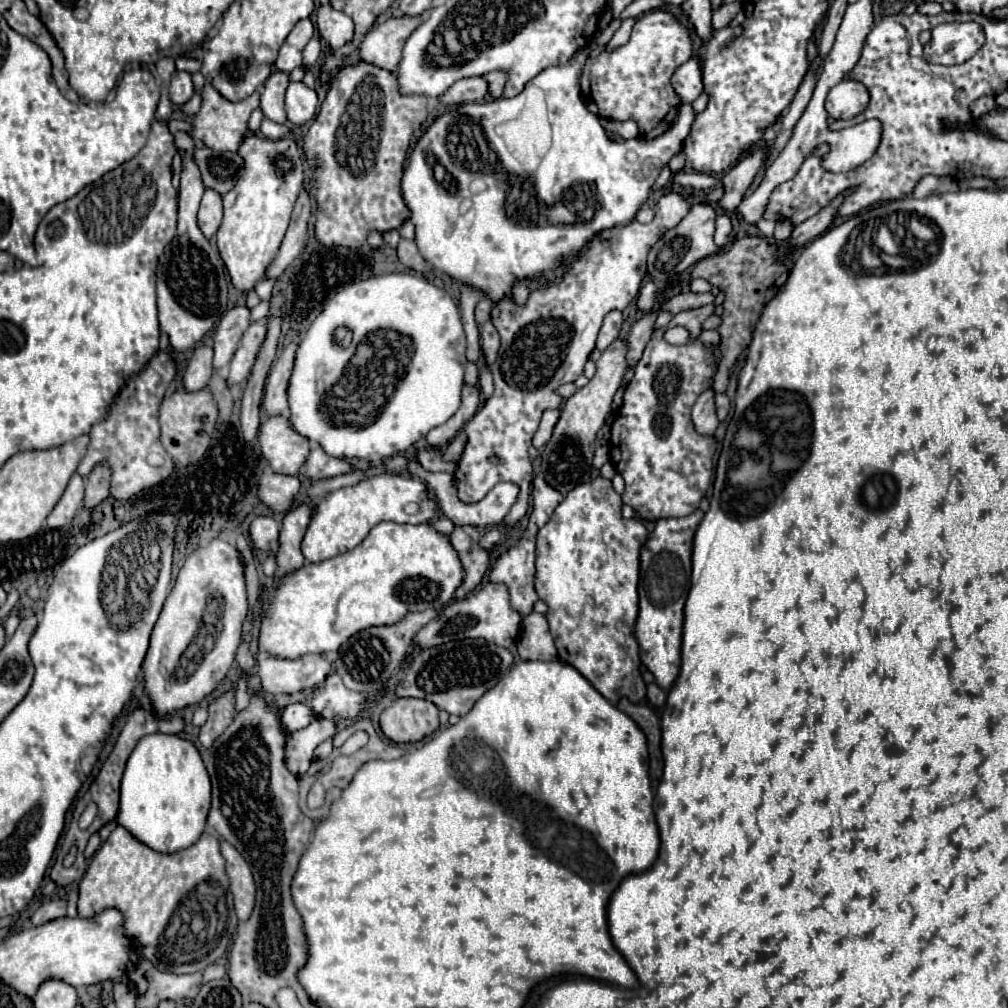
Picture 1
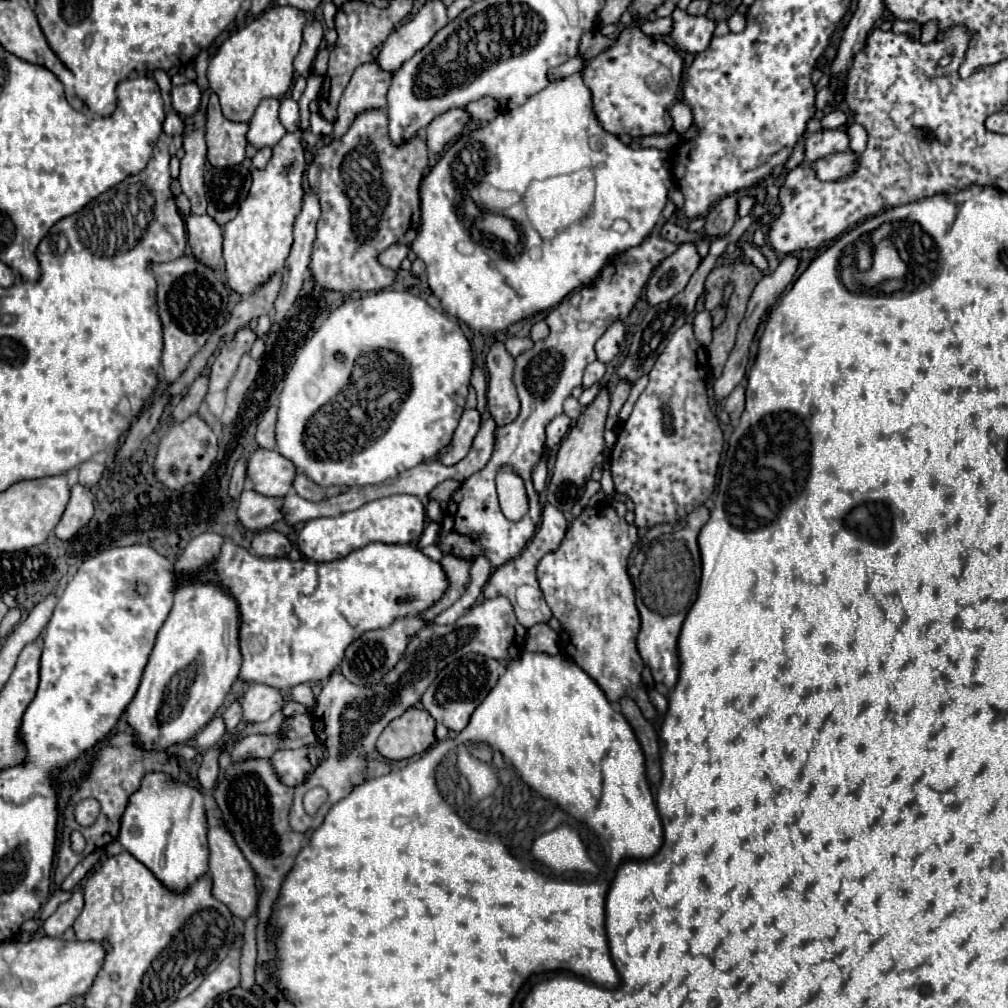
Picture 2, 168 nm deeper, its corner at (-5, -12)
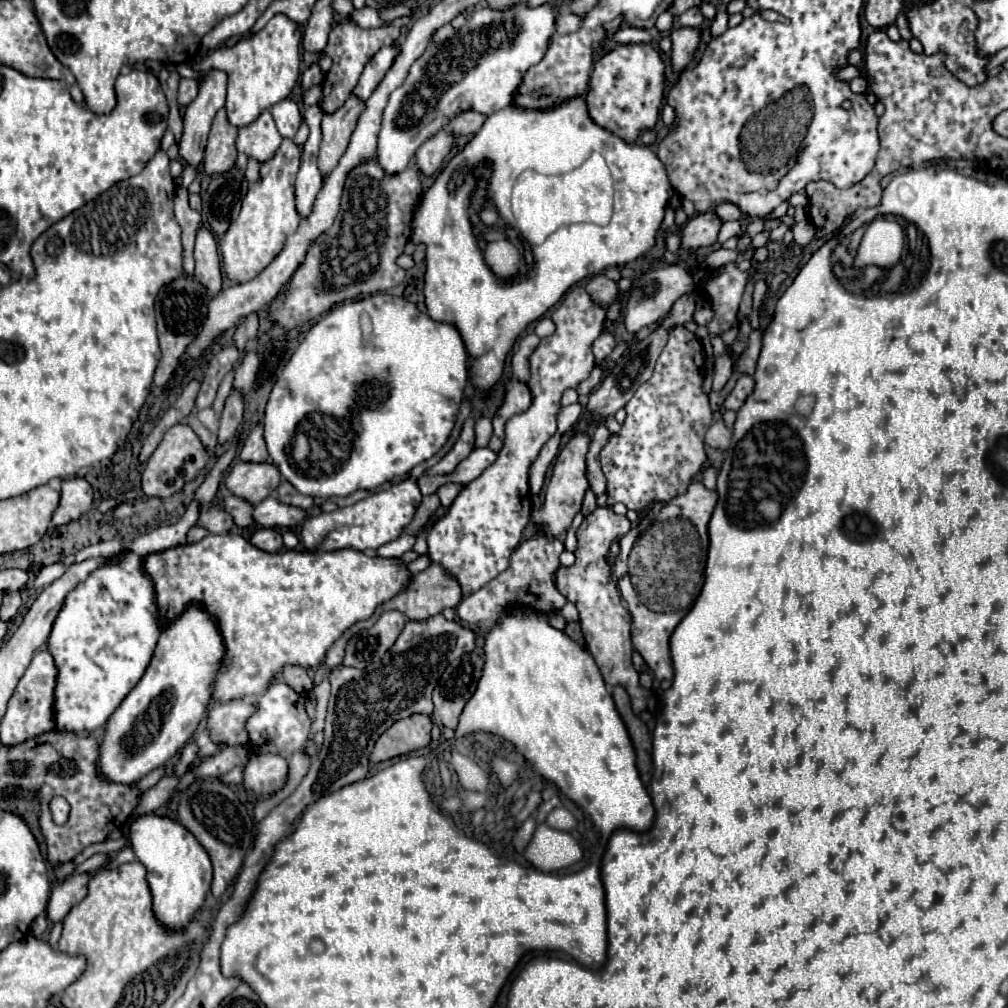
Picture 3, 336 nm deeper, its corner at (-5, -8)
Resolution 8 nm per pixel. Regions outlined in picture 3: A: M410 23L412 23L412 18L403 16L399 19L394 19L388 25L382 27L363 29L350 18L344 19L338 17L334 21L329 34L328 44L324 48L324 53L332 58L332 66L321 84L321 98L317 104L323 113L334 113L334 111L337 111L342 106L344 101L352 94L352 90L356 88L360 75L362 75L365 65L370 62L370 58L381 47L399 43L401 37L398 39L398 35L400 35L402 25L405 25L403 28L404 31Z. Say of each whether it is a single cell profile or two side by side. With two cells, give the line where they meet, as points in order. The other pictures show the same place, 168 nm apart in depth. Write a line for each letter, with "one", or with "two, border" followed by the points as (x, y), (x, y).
A: one

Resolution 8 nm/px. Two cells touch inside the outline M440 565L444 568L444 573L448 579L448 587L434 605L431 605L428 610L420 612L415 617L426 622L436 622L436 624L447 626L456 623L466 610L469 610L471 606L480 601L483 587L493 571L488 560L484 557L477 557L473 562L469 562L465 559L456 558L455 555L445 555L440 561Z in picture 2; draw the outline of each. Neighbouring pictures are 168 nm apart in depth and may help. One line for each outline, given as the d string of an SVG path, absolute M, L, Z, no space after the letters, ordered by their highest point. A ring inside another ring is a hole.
M445 555L440 561L440 565L444 568L444 573L448 579L448 587L434 605L415 616L426 622L435 622L436 617L442 611L449 609L455 601L458 601L468 588L471 562L456 558L455 555Z
M477 557L471 562L470 578L468 588L462 597L455 601L449 609L446 609L436 617L436 624L451 625L458 621L466 610L478 603L481 599L481 593L486 582L488 582L493 571L490 568L488 560L484 557Z

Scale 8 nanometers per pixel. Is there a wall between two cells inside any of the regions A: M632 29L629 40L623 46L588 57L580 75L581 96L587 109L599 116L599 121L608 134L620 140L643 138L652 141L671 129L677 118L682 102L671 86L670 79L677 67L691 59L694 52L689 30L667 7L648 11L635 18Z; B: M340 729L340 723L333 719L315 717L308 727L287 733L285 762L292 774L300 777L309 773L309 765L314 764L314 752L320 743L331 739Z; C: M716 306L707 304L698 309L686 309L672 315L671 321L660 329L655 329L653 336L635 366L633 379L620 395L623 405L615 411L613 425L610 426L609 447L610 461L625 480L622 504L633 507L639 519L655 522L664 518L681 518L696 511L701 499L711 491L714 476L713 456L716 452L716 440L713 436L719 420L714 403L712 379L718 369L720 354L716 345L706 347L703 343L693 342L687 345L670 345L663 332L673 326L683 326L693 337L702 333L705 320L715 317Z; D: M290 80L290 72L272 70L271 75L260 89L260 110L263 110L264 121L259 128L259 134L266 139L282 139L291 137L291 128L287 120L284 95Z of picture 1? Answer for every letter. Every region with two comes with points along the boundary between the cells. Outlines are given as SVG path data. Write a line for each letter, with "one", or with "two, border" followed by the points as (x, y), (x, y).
A: two, border (599, 116), (617, 120), (631, 119), (636, 124), (640, 137)
B: one
C: two, border (711, 386), (694, 401), (691, 409), (691, 422), (701, 435), (712, 436)
D: two, border (264, 118), (270, 118), (279, 123), (287, 123)

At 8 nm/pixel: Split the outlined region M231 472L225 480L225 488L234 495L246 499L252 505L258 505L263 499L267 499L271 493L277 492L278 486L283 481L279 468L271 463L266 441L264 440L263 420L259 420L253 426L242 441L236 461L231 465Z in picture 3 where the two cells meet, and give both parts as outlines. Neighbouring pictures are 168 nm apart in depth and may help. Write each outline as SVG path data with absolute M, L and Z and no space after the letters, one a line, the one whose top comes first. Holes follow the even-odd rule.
M262 419L244 437L237 459L249 462L271 462L266 441L264 440L264 425Z
M236 459L225 480L225 488L234 495L258 505L271 493L277 492L283 481L279 468L269 461L249 462Z

